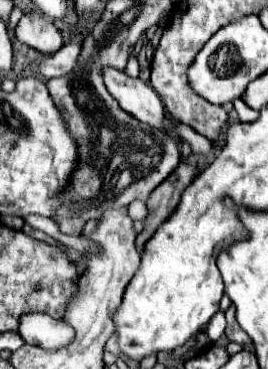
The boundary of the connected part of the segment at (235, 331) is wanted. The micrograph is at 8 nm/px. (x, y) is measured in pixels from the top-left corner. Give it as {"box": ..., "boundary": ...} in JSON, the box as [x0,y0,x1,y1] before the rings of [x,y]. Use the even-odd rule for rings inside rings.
{"box":[225,305,251,347],"boundary":[[[233,305],[225,311],[225,317],[227,317],[227,329],[225,329],[227,339],[229,339],[229,341],[235,341],[235,343],[239,343],[239,345],[251,347],[249,335],[237,325],[237,319],[235,319],[235,307],[233,307]]]}

